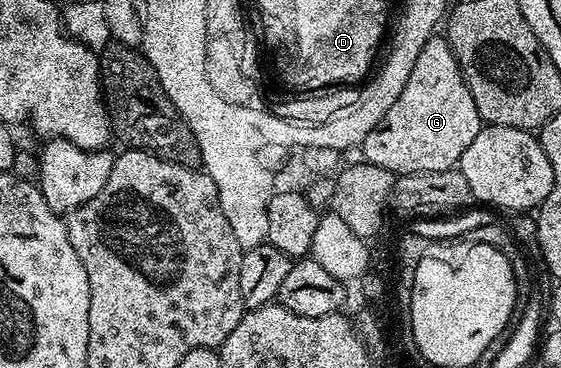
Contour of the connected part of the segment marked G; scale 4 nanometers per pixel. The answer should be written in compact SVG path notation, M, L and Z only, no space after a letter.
M433 36L418 55L418 60L410 72L410 80L406 80L406 88L402 88L398 100L394 100L394 105L386 112L386 116L382 116L374 132L366 136L362 144L364 161L378 168L386 168L394 176L451 170L459 163L462 152L470 148L474 136L478 136L481 128L478 108L474 108L474 96L470 96L470 88L462 76L447 37Z

